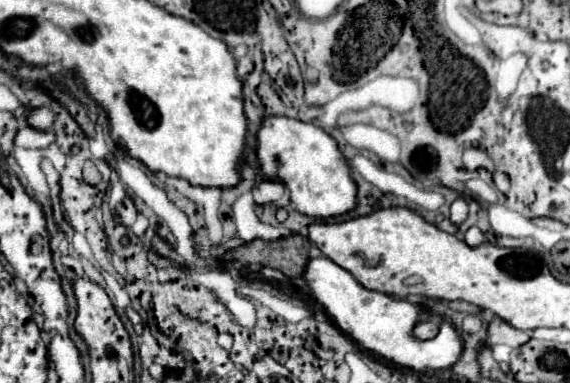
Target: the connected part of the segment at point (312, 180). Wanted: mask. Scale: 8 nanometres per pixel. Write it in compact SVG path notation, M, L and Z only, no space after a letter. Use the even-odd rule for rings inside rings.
M269 115L257 129L255 157L267 179L281 181L289 189L295 209L309 217L343 215L355 207L357 187L337 143L321 127L285 115ZM275 159L275 165L271 161Z

